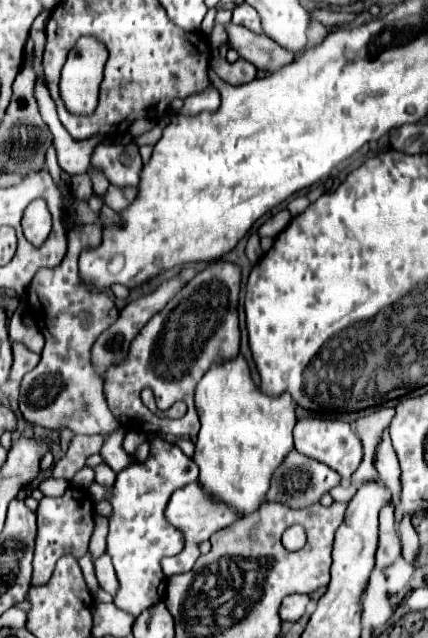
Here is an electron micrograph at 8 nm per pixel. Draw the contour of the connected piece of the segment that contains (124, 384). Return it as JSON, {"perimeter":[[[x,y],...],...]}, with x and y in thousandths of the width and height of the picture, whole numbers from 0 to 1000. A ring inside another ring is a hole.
{"perimeter":[[[528,409],[481,415],[449,440],[439,440],[393,478],[369,487],[341,513],[308,534],[299,563],[257,578],[243,597],[243,619],[262,650],[294,676],[336,682],[407,682],[458,688],[467,660],[453,638],[458,600],[477,585],[509,569],[509,550],[561,538],[556,516],[556,459],[561,459],[561,422]],[[350,607],[364,619],[374,641],[402,638],[411,629],[439,635],[439,647],[425,657],[374,657],[327,625],[327,613]]]}

